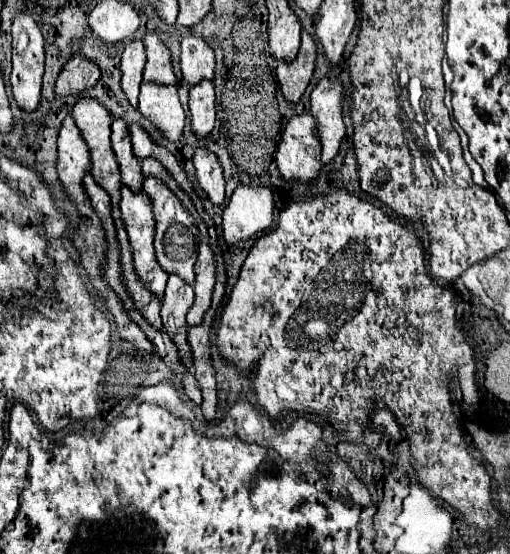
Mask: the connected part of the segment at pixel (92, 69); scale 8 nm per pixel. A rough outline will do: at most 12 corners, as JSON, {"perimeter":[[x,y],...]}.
{"perimeter":[[72,57],[56,81],[56,95],[80,95],[94,87],[100,69]]}

